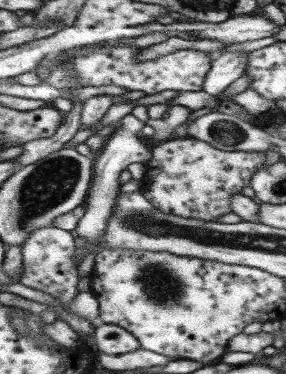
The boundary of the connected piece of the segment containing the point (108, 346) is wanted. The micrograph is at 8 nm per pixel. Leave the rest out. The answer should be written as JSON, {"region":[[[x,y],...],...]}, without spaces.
{"region":[[[98,324],[93,336],[98,353],[102,351],[106,355],[122,355],[142,347],[132,333],[116,324]]]}

